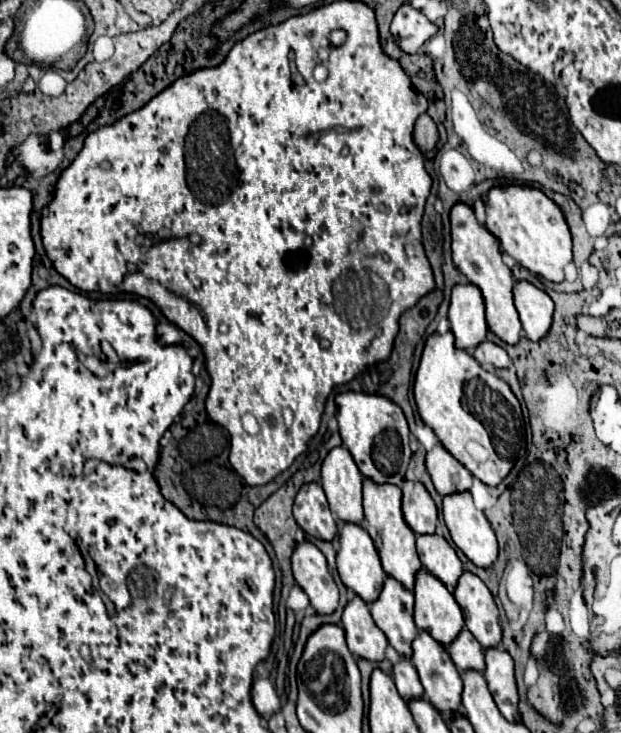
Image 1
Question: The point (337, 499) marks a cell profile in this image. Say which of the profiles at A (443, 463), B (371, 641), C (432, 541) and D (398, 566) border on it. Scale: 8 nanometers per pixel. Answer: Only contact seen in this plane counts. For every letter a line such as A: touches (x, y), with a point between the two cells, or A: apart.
A: apart
B: apart
C: apart
D: touches (361, 501)

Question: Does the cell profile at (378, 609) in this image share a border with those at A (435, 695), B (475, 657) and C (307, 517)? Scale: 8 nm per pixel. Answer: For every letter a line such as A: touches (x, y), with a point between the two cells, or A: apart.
A: touches (411, 642)
B: apart
C: apart

